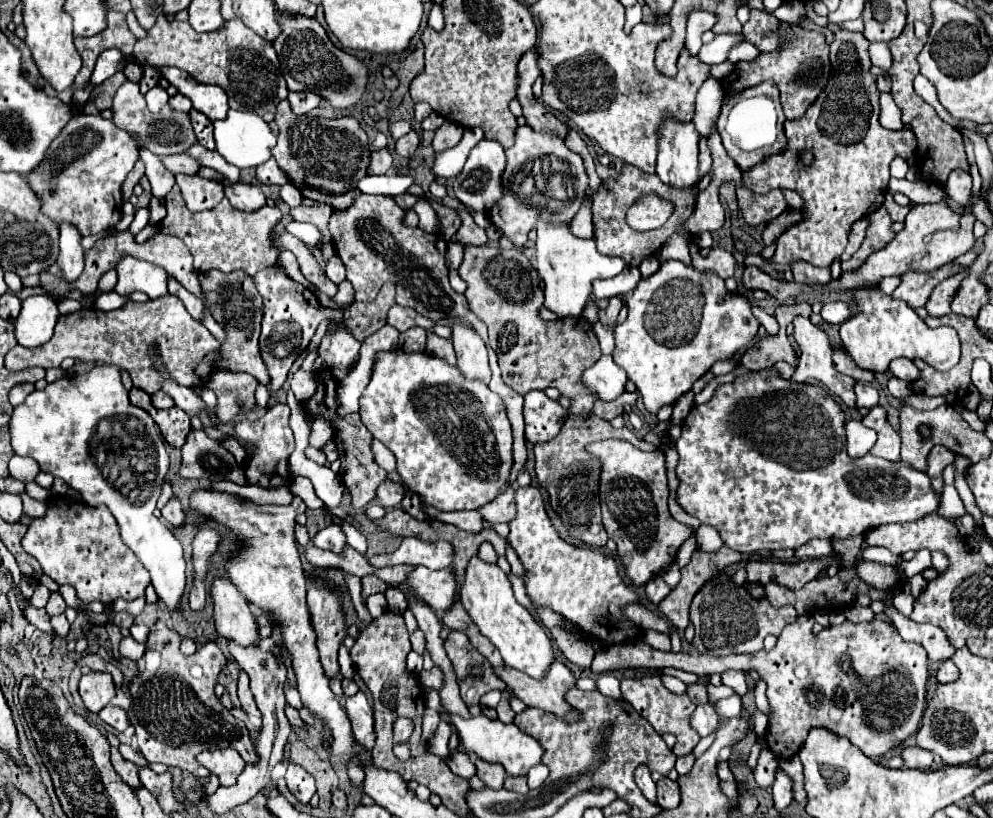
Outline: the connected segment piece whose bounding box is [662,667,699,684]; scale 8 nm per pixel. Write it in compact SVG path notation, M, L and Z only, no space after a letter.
M666 667L662 669L662 672L665 675L671 675L680 678L680 680L688 684L695 683L699 679L699 676L694 673L685 672L680 669L675 669L673 667Z

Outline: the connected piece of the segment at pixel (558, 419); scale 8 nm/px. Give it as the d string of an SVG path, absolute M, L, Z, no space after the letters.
M530 391L526 393L524 403L524 419L526 419L526 439L530 443L544 443L554 439L564 421L568 417L568 411L546 397L542 391Z

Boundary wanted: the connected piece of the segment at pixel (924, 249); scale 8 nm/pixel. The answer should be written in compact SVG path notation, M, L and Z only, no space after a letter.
M944 199L934 205L916 205L908 213L904 229L894 237L894 241L888 247L872 253L858 271L842 273L840 281L830 283L830 289L844 289L844 287L854 289L854 287L876 285L882 281L882 277L904 275L910 269L938 269L940 265L946 265L948 261L954 261L956 257L960 257L972 249L974 221L976 221L976 217L970 207L964 209L960 215L960 213L952 211Z

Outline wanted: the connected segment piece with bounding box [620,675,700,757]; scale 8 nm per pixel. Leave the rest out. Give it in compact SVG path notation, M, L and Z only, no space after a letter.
M650 675L650 677L640 677L640 679L624 679L620 683L624 699L662 735L662 733L672 733L676 737L676 745L672 747L672 751L676 753L676 757L688 755L692 753L692 749L696 747L696 743L700 741L700 735L692 729L690 725L690 715L696 709L696 703L690 701L688 695L674 695L670 693L658 675Z

